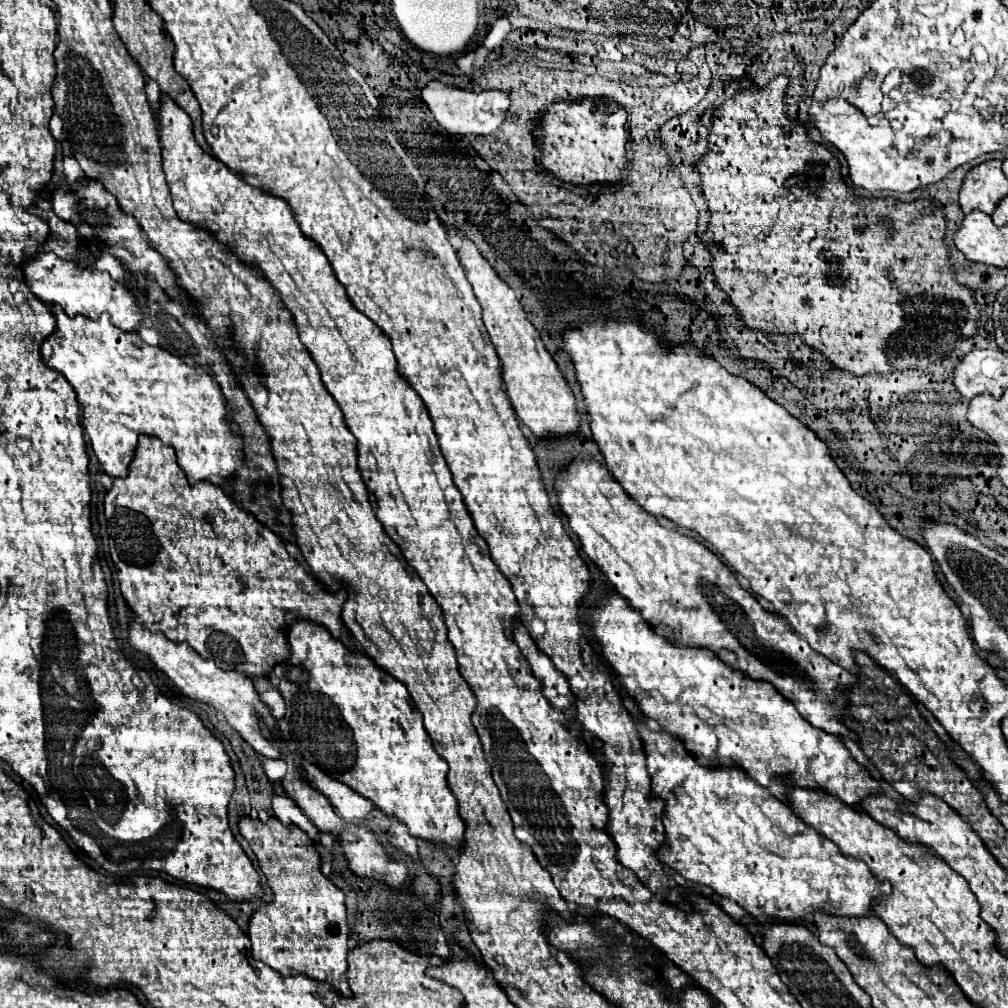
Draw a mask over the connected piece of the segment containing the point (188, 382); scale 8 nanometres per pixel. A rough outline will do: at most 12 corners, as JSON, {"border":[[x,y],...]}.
{"border":[[70,318],[42,342],[108,476],[140,434],[190,484],[242,466],[218,382],[120,330]]}

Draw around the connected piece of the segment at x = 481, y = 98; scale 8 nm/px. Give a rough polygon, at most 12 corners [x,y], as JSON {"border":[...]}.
{"border":[[428,82],[422,100],[452,134],[492,134],[510,96]]}

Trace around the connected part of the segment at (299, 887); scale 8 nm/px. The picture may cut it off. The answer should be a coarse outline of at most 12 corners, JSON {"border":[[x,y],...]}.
{"border":[[278,818],[238,830],[274,894],[252,956],[344,996],[344,892],[314,840]]}

